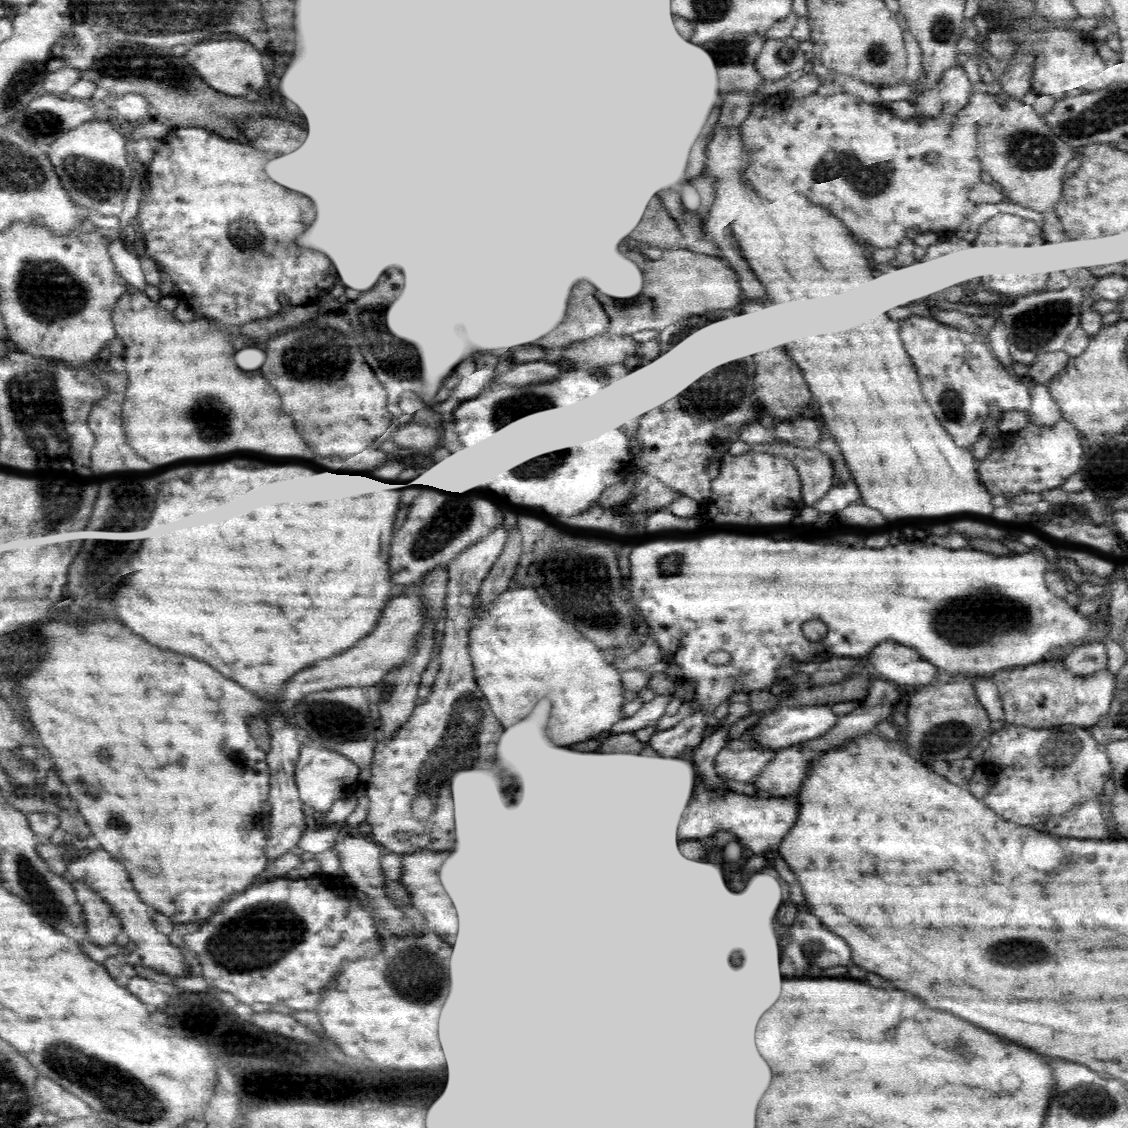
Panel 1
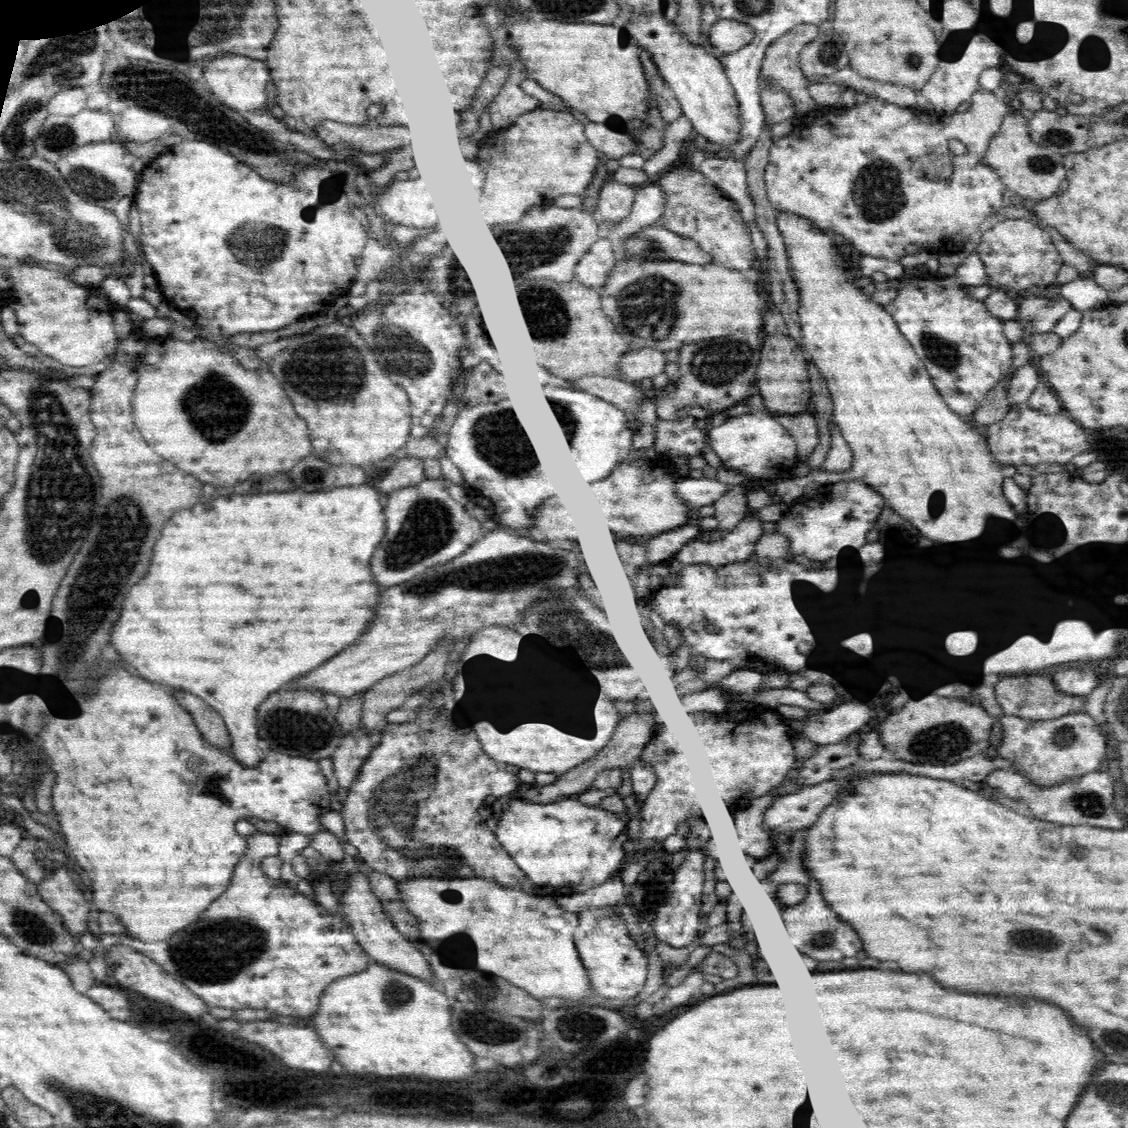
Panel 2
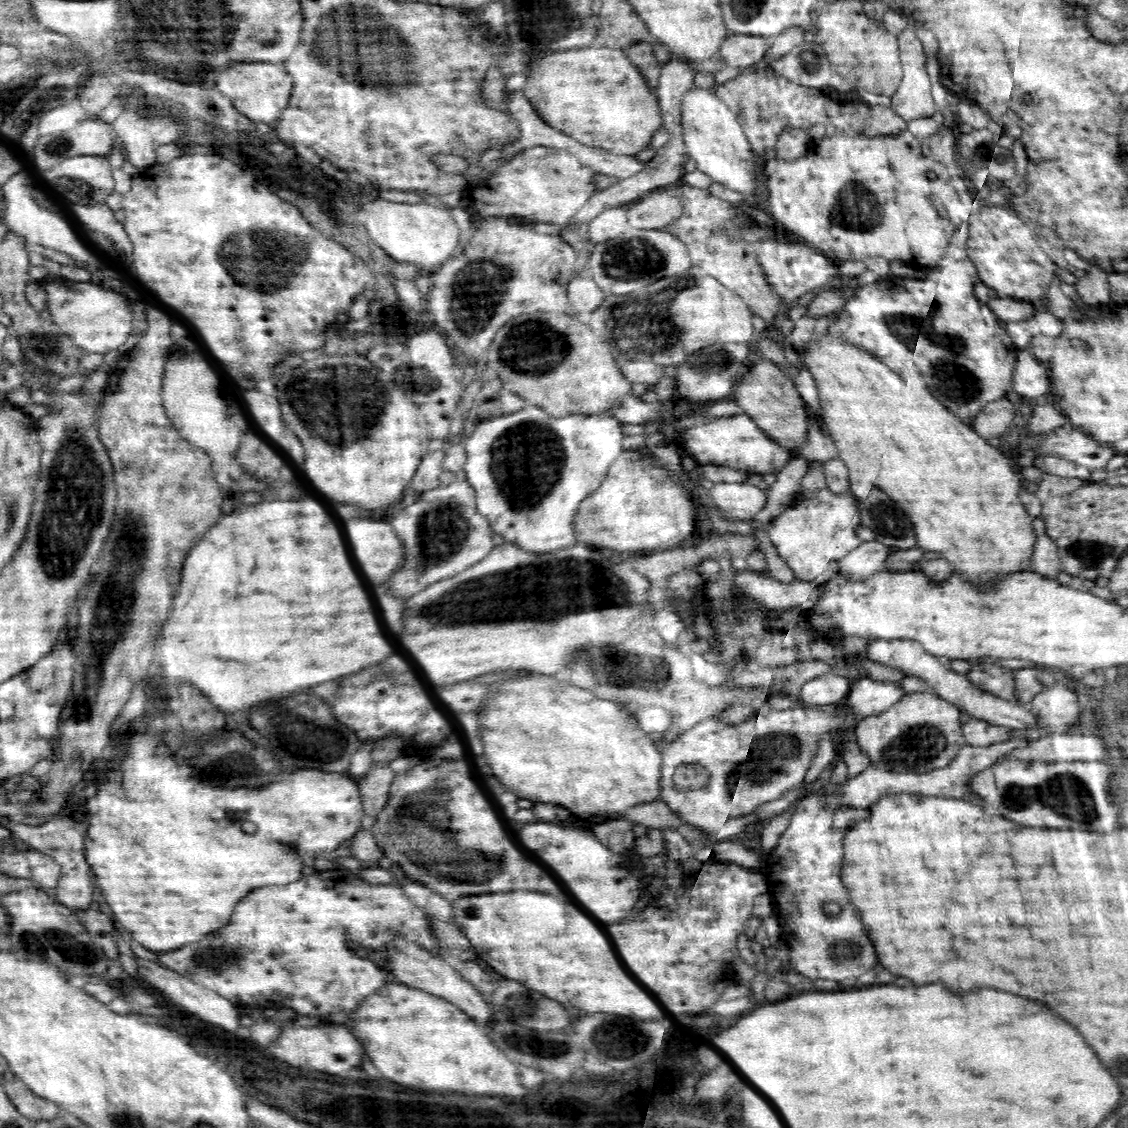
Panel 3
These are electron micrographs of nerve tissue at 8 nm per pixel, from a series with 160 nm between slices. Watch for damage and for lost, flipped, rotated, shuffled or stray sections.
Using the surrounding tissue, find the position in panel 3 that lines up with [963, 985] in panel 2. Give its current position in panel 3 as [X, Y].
[959, 1004]

